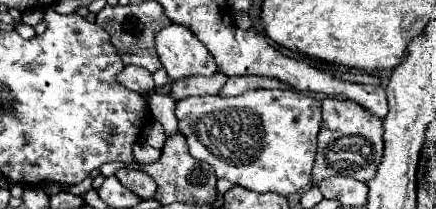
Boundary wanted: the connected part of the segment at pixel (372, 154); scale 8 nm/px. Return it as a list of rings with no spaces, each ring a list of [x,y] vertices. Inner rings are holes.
[[[325,97],[323,99],[323,123],[319,131],[319,147],[313,169],[313,183],[331,175],[343,175],[357,181],[371,179],[383,157],[383,119],[369,113],[355,101]]]

